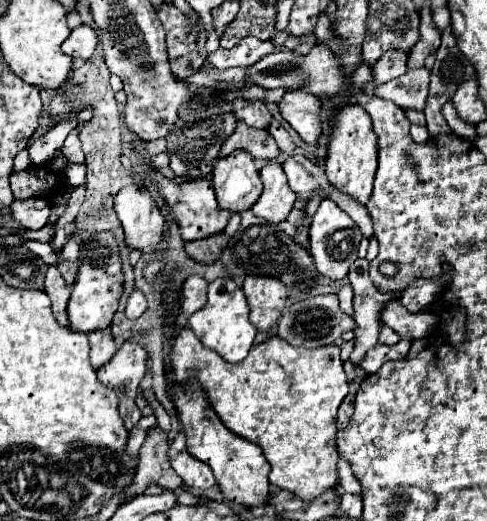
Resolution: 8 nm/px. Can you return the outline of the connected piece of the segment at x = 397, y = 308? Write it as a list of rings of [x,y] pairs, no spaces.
[[[393,299],[389,301],[381,311],[381,323],[397,331],[401,337],[411,335],[413,339],[421,339],[429,335],[429,331],[435,325],[433,313],[409,313],[401,301]]]

